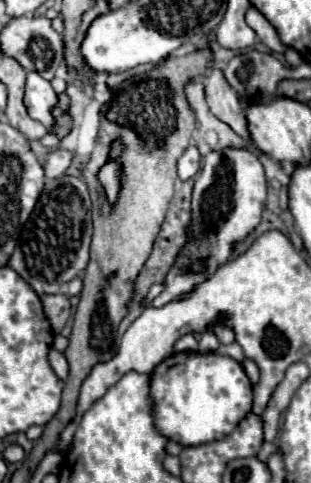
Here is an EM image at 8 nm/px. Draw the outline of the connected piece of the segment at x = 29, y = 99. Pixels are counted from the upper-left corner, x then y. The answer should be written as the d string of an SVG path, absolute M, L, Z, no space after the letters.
M28 73L26 95L24 95L24 105L28 109L28 115L50 129L54 125L52 107L56 103L58 103L58 97L52 85L46 79L42 79L38 73Z

